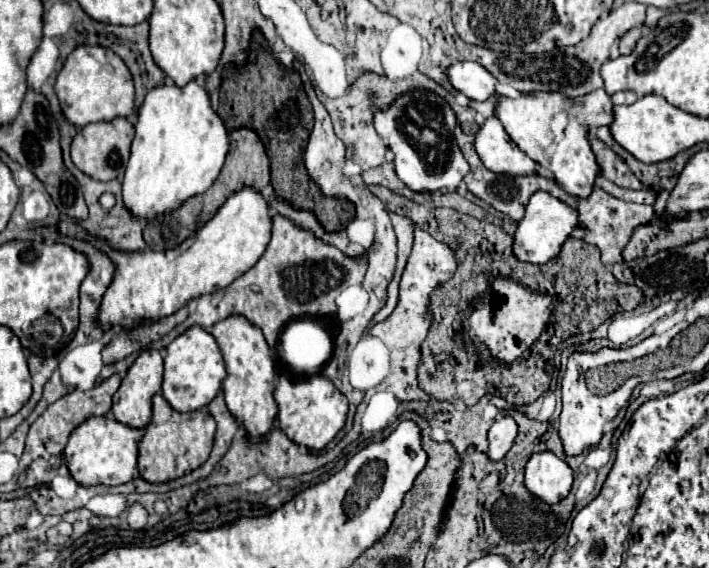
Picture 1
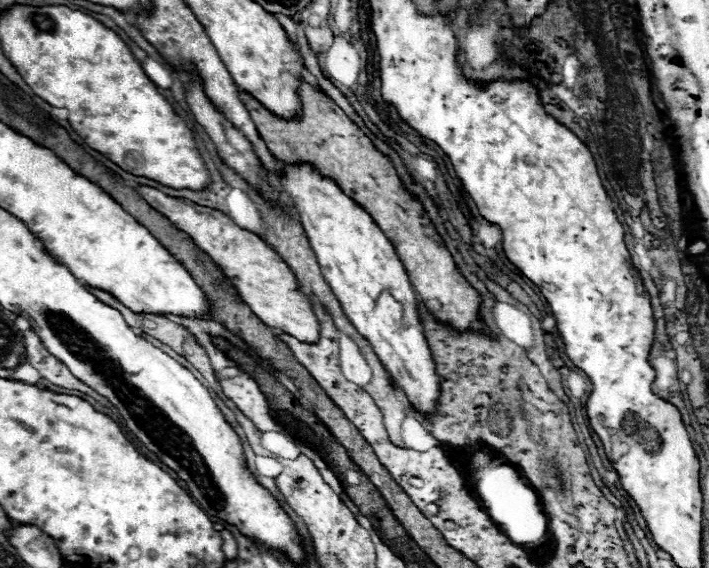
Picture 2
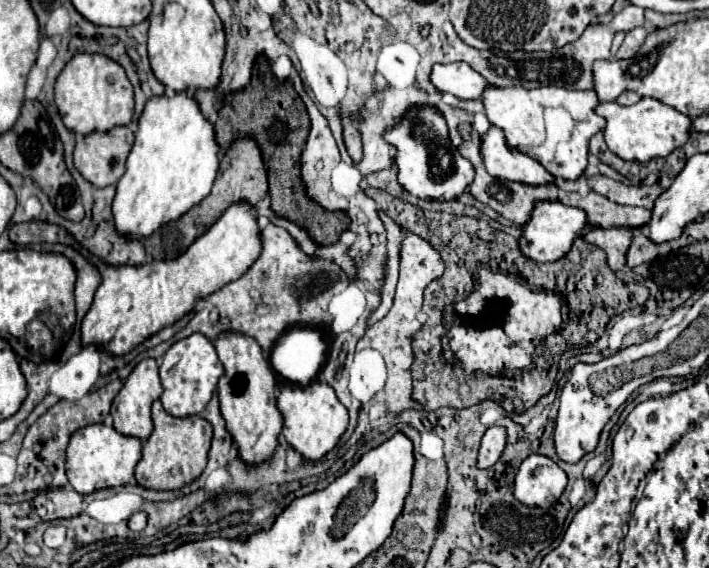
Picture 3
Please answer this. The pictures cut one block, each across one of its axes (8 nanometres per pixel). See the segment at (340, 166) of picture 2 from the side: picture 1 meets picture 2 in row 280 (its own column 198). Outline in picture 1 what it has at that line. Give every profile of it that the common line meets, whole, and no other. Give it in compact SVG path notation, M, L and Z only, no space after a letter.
M156 394L152 398L154 414L152 422L144 428L144 438L140 442L140 456L138 456L138 472L146 482L170 482L176 480L196 468L200 468L214 442L216 422L206 410L194 410L188 414L180 414L168 406L168 402Z

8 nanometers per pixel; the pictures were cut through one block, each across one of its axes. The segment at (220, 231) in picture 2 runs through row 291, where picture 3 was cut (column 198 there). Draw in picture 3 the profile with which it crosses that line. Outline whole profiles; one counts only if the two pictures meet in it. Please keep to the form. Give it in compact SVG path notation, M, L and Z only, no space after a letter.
M240 200L228 206L224 214L174 260L152 260L140 266L116 266L102 260L102 284L96 290L94 304L82 322L82 342L96 342L96 346L112 350L112 354L132 350L136 342L142 342L148 334L160 330L160 326L168 326L168 322L176 322L176 318L190 312L198 298L204 298L228 282L238 280L258 260L260 252L262 232L254 206Z

